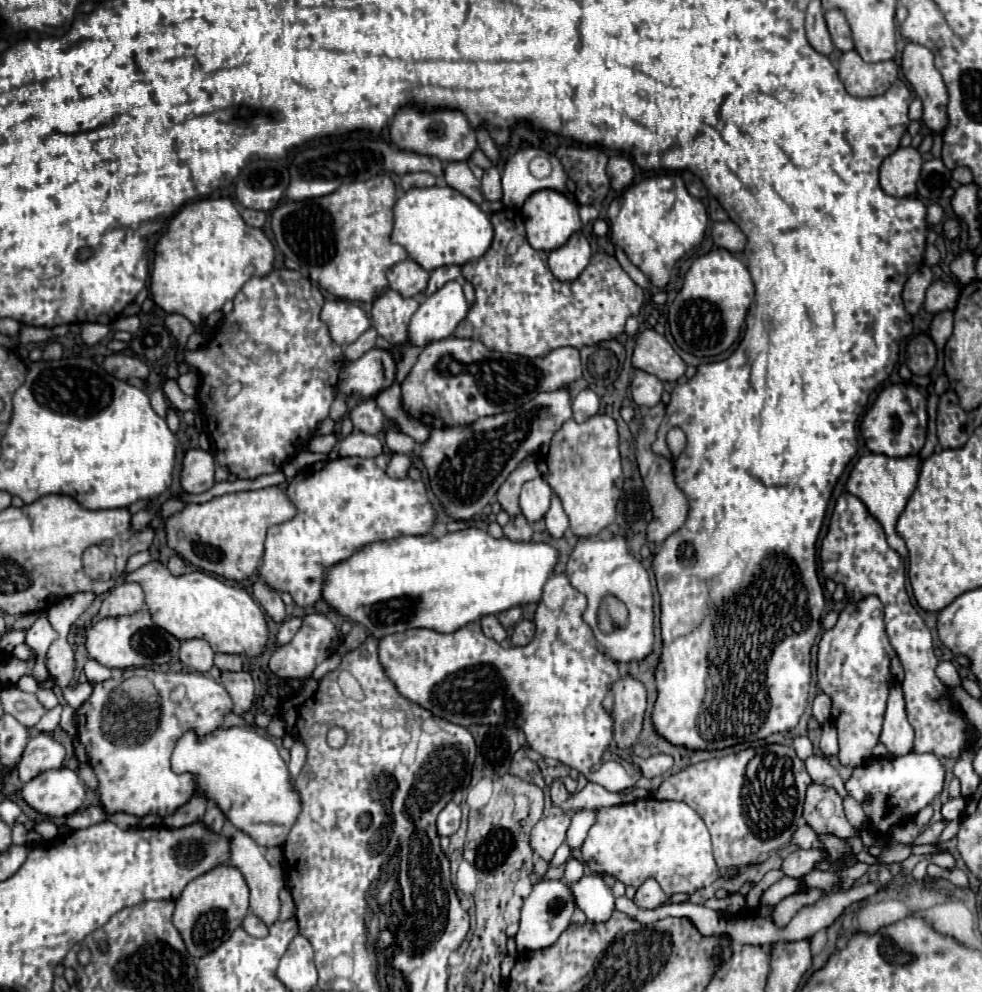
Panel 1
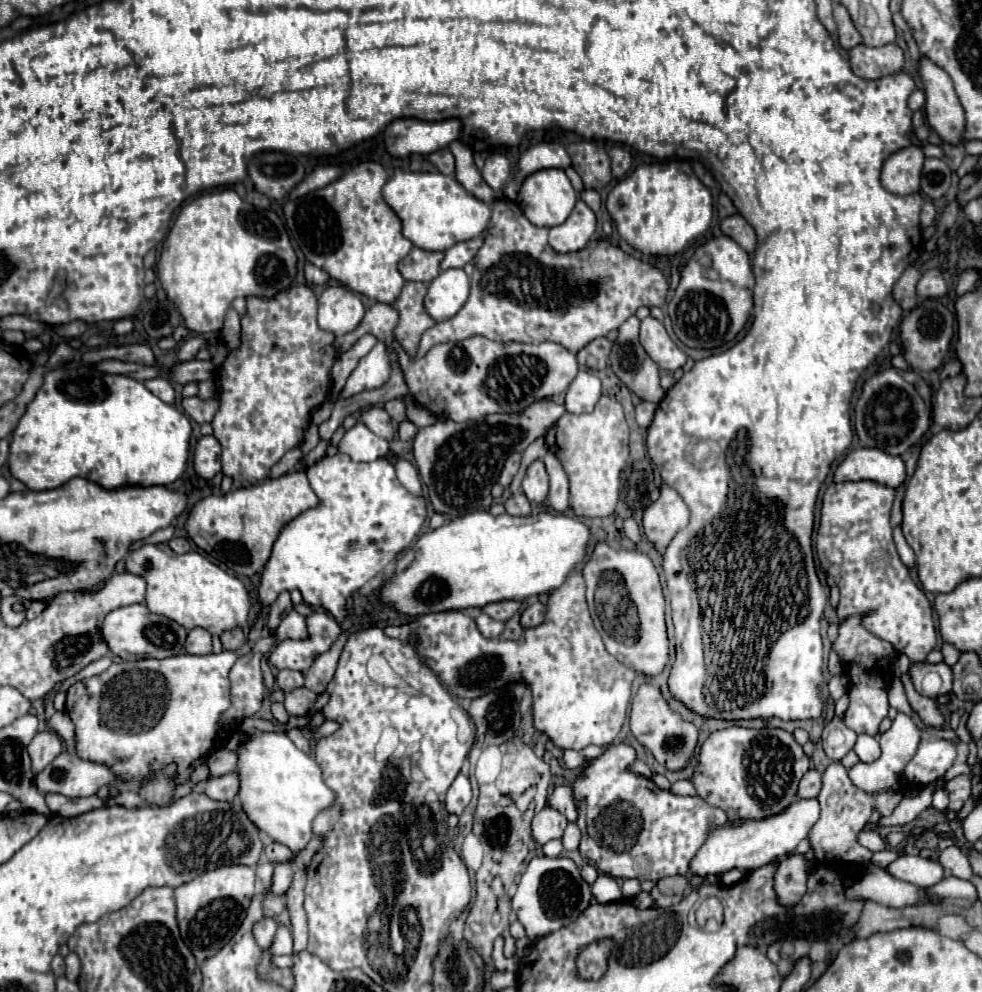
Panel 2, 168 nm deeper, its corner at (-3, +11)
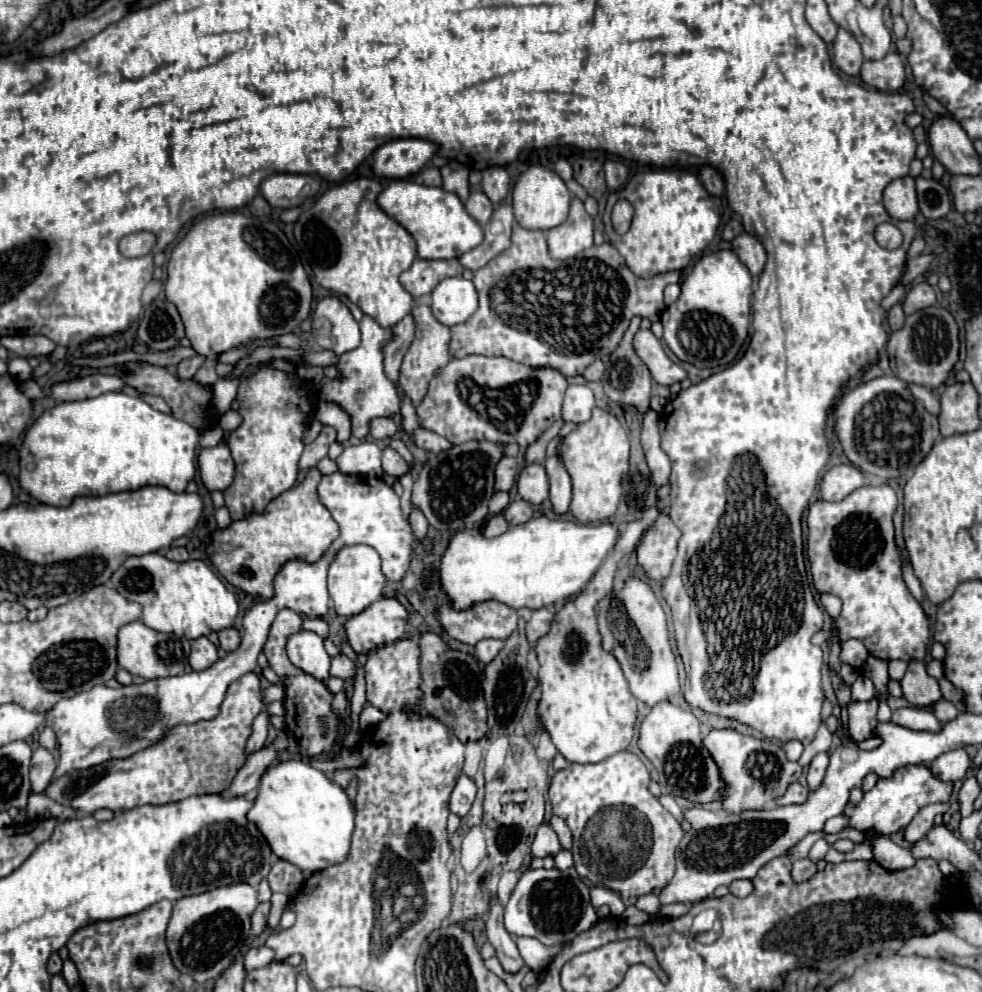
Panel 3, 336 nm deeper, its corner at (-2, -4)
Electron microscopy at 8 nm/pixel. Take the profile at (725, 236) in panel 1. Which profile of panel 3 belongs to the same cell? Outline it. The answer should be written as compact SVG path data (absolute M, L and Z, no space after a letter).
M741 233L739 237L735 237L731 241L731 247L737 253L737 257L749 267L749 271L753 275L759 275L763 271L765 261L767 261L767 255L765 255L765 249L759 243L759 239L755 239L749 233Z

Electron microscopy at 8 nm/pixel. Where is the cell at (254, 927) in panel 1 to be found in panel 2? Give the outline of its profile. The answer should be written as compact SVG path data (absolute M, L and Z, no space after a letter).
M262 918L260 922L254 924L254 936L256 936L256 942L262 946L262 948L268 948L272 944L272 938L274 938L274 932L276 932L278 924L274 918Z

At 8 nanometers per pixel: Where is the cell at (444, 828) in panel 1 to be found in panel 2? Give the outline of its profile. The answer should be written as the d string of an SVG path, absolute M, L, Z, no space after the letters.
M458 774L458 778L448 788L448 794L446 794L446 810L448 810L448 814L460 816L464 812L464 808L468 806L472 796L473 792L470 790L468 778L464 774Z

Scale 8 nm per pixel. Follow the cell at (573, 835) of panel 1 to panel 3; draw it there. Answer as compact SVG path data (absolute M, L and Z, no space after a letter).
M559 851L555 857L555 867L559 869L559 871L565 871L565 869L569 869L569 867L573 867L573 857L571 857L571 851Z

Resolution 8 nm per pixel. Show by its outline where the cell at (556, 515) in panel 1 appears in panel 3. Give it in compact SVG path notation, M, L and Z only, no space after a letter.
M559 455L547 457L545 469L547 469L547 477L549 477L549 487L551 487L549 499L553 503L553 511L557 515L563 515L571 503L571 477L569 477L567 469L563 467Z

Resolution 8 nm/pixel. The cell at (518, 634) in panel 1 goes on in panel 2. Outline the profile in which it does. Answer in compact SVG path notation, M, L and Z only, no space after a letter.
M540 602L530 604L530 606L522 612L522 618L520 618L522 628L526 630L526 628L534 628L534 626L538 626L538 624L544 620L544 612L546 612L544 604L540 604Z

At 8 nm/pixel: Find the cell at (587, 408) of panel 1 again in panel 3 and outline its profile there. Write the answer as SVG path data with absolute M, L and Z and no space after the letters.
M569 385L563 401L563 419L583 423L591 417L595 407L593 391L587 385Z

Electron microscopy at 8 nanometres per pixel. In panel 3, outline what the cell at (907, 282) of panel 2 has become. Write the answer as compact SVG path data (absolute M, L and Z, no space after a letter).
M897 303L897 305L893 305L893 307L889 309L889 313L887 313L889 329L891 329L891 331L897 331L899 327L903 327L903 321L905 321L905 313L903 313L901 305Z

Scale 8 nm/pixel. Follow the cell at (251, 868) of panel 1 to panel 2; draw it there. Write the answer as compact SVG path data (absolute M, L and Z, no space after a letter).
M266 890L262 908L264 908L264 916L272 916L272 918L276 918L276 916L286 908L286 902L284 902L282 896L272 894L272 890Z

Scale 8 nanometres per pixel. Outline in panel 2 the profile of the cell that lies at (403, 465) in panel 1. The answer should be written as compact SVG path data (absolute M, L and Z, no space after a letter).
M398 458L394 462L394 468L396 468L398 480L402 482L402 486L408 492L412 492L412 494L420 494L422 492L422 482L420 482L420 476L418 476L418 470L416 470L414 462L410 462L406 458Z

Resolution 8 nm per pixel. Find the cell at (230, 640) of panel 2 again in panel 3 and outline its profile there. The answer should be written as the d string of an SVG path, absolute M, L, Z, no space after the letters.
M227 627L227 629L219 631L219 645L223 651L231 653L239 647L239 643L241 643L241 633L235 627Z

